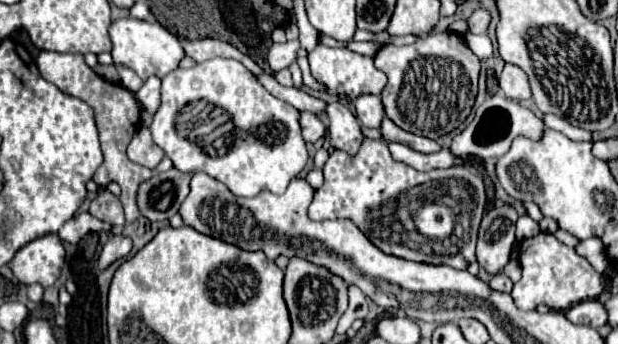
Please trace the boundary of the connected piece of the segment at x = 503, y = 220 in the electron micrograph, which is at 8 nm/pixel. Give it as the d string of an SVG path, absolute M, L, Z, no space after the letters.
M508 204L488 210L482 218L476 256L478 264L490 274L498 274L508 264L508 256L516 242L516 220L518 212Z

